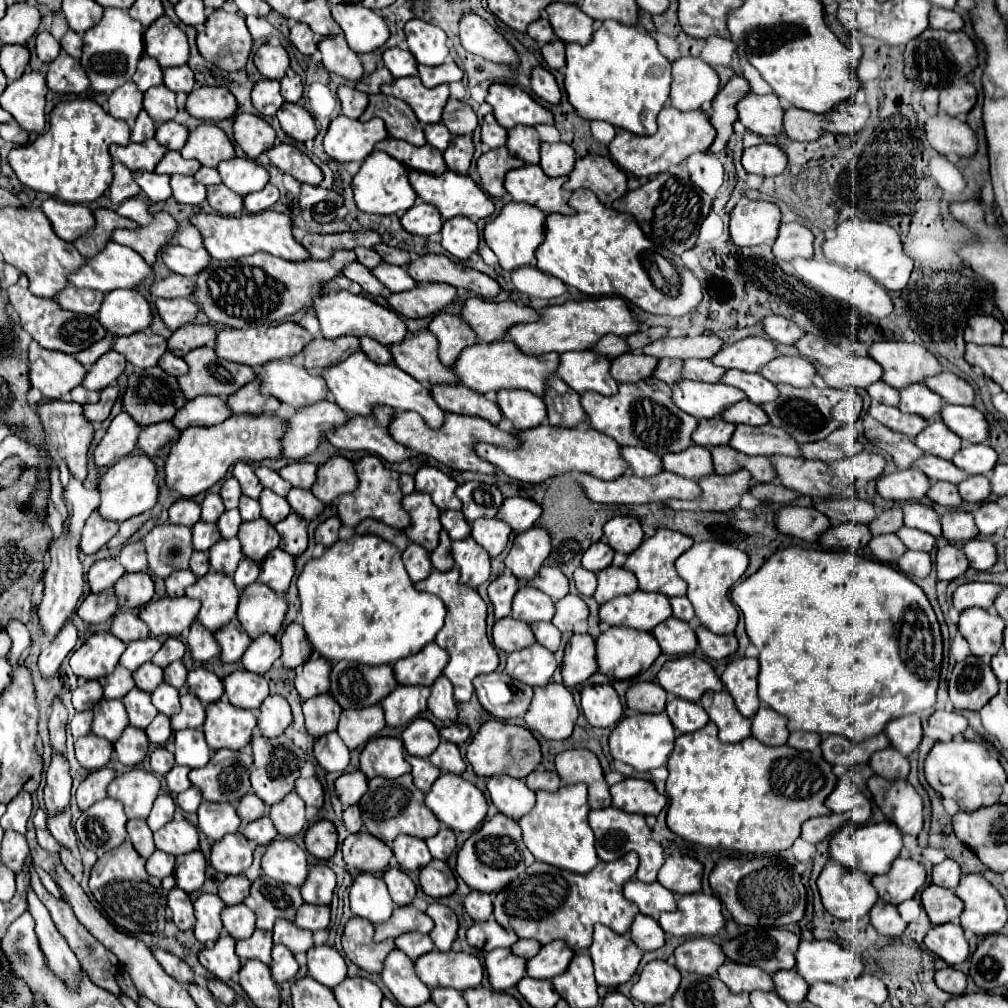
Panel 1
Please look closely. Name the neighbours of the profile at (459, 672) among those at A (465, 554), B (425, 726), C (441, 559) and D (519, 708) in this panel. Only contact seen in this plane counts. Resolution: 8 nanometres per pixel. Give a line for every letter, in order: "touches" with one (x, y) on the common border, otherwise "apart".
A: touches (459, 581)
B: apart
C: touches (442, 571)
D: touches (480, 674)

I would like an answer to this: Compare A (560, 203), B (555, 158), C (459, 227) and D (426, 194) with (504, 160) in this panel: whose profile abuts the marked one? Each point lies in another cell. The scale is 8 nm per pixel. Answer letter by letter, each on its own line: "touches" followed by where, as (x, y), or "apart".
A: touches (505, 175)
B: apart
C: apart
D: touches (486, 193)

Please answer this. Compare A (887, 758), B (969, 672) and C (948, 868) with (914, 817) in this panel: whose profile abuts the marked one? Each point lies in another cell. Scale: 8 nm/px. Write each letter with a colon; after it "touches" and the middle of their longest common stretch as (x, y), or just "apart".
A: touches (888, 779)
B: apart
C: apart

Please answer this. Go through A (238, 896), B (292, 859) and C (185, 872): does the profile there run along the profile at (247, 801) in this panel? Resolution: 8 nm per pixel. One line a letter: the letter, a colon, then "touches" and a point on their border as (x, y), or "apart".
A: apart
B: apart
C: apart

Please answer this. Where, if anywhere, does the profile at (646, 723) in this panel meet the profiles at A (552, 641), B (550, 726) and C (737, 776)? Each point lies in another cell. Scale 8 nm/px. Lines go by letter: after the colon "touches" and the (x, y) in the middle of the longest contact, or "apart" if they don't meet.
A: apart
B: apart
C: touches (673, 748)

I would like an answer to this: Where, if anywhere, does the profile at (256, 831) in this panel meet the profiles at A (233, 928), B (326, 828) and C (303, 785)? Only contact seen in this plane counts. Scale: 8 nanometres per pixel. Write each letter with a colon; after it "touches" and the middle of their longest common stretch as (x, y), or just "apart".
A: apart
B: apart
C: apart

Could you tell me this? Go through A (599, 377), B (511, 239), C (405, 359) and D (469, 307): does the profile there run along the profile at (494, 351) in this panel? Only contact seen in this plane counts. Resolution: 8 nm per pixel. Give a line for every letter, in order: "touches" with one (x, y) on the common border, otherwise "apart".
A: touches (558, 363)
B: apart
C: touches (455, 374)
D: touches (492, 342)

